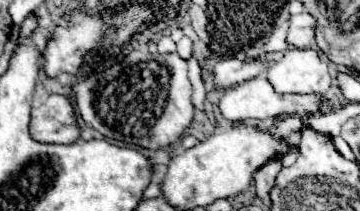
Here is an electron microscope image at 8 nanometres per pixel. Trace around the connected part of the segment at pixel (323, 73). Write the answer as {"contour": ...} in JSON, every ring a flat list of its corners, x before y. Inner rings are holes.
{"contour":[[290,49,266,73,276,93,326,93,330,89,330,73,326,63,310,49]]}

